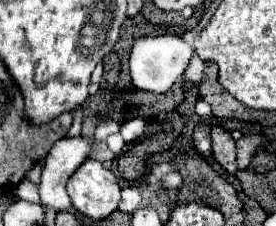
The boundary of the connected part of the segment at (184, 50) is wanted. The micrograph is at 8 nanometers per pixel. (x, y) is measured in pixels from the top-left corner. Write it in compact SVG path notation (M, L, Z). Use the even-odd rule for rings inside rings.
M160 34L160 36L142 36L134 42L130 50L130 78L132 86L146 92L164 94L172 90L176 80L184 74L190 58L194 54L194 48L188 46L180 36L176 34Z

